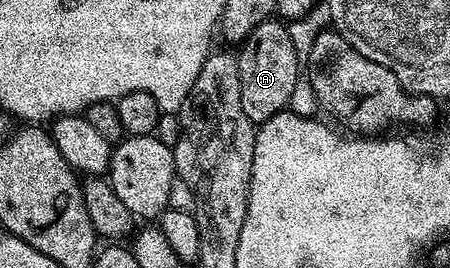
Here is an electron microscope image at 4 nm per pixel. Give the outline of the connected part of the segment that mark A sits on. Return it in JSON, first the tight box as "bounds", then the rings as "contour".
{"bounds":[237,19,303,126],"contour":[[[277,19],[256,25],[251,35],[245,38],[240,49],[237,70],[241,80],[243,112],[247,115],[247,119],[253,121],[254,126],[262,125],[264,121],[271,119],[271,115],[282,112],[288,106],[302,76],[303,61],[296,47],[291,43],[288,28]]]}

